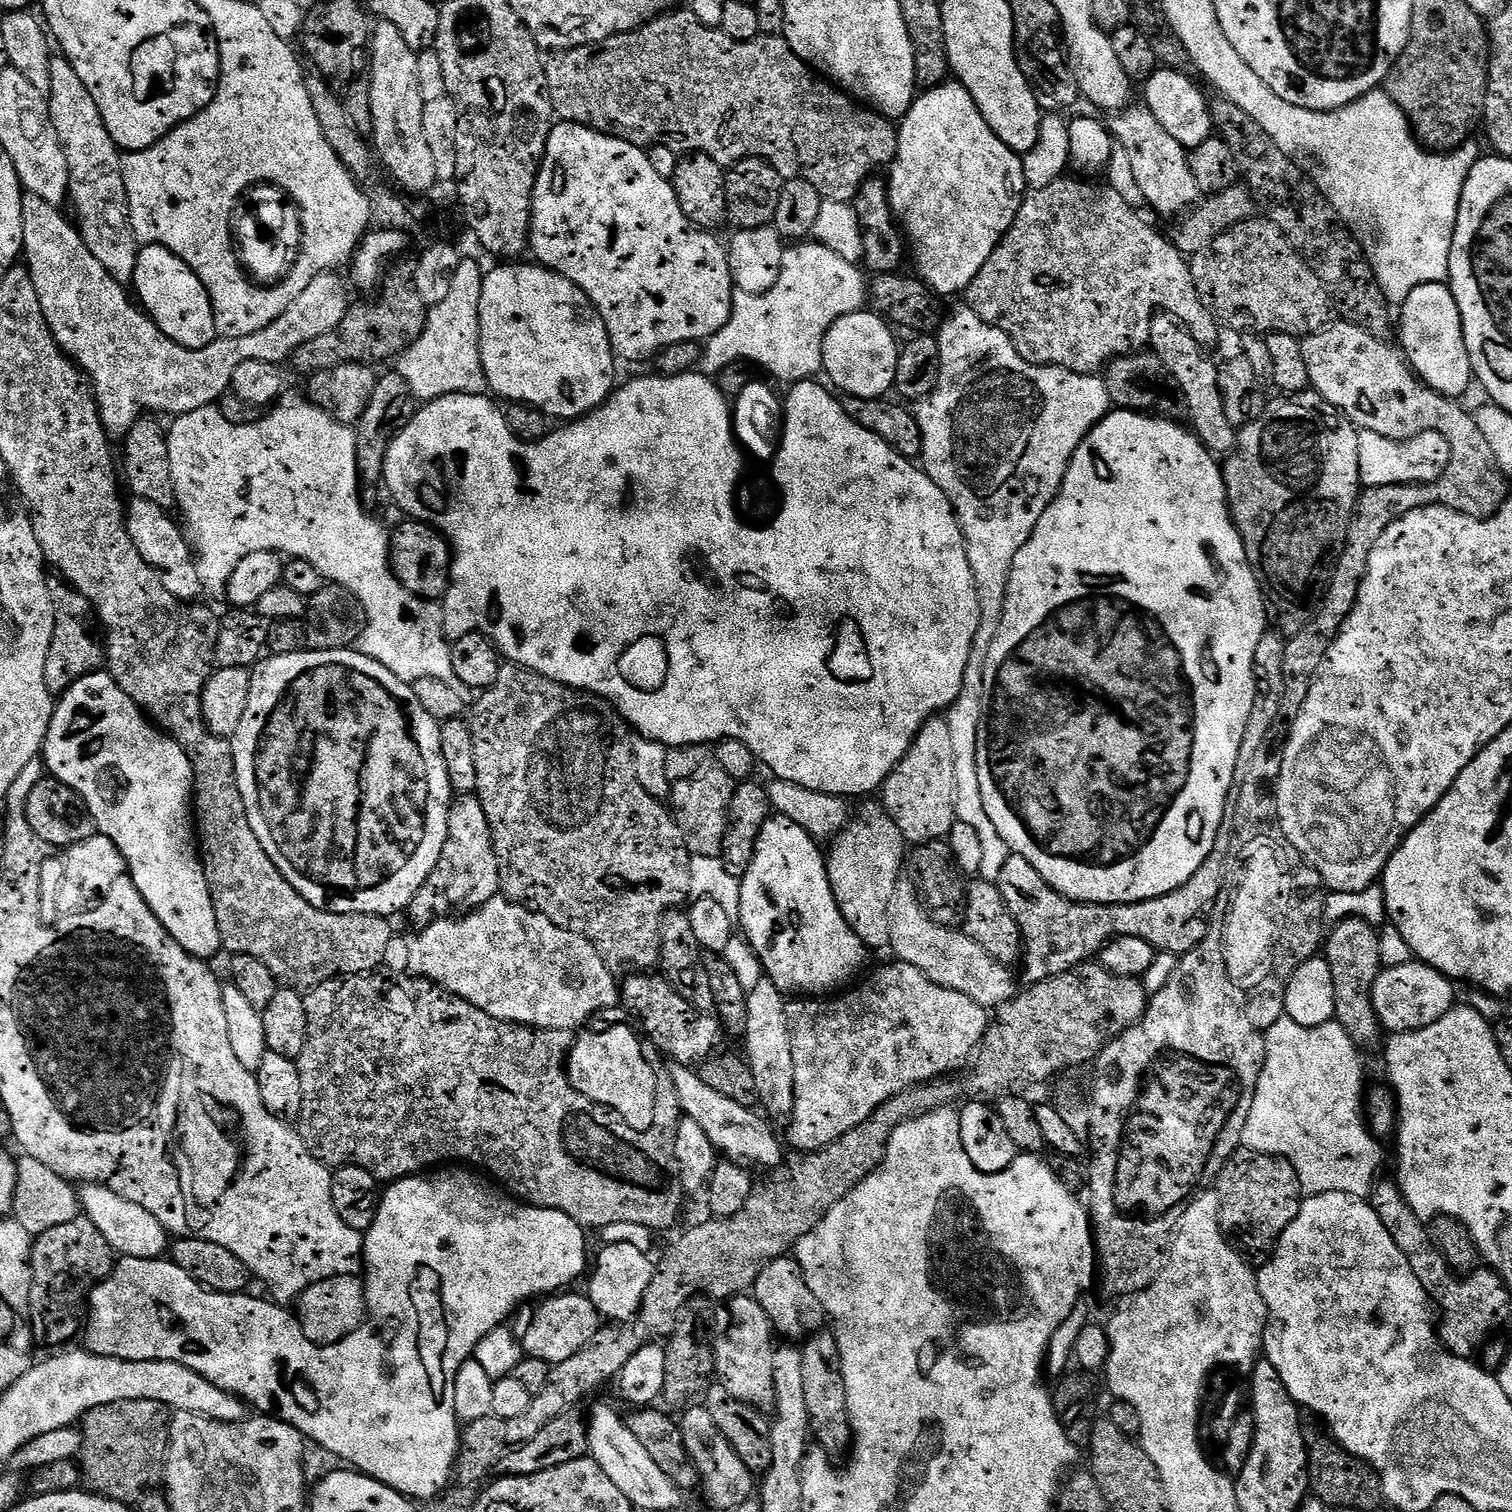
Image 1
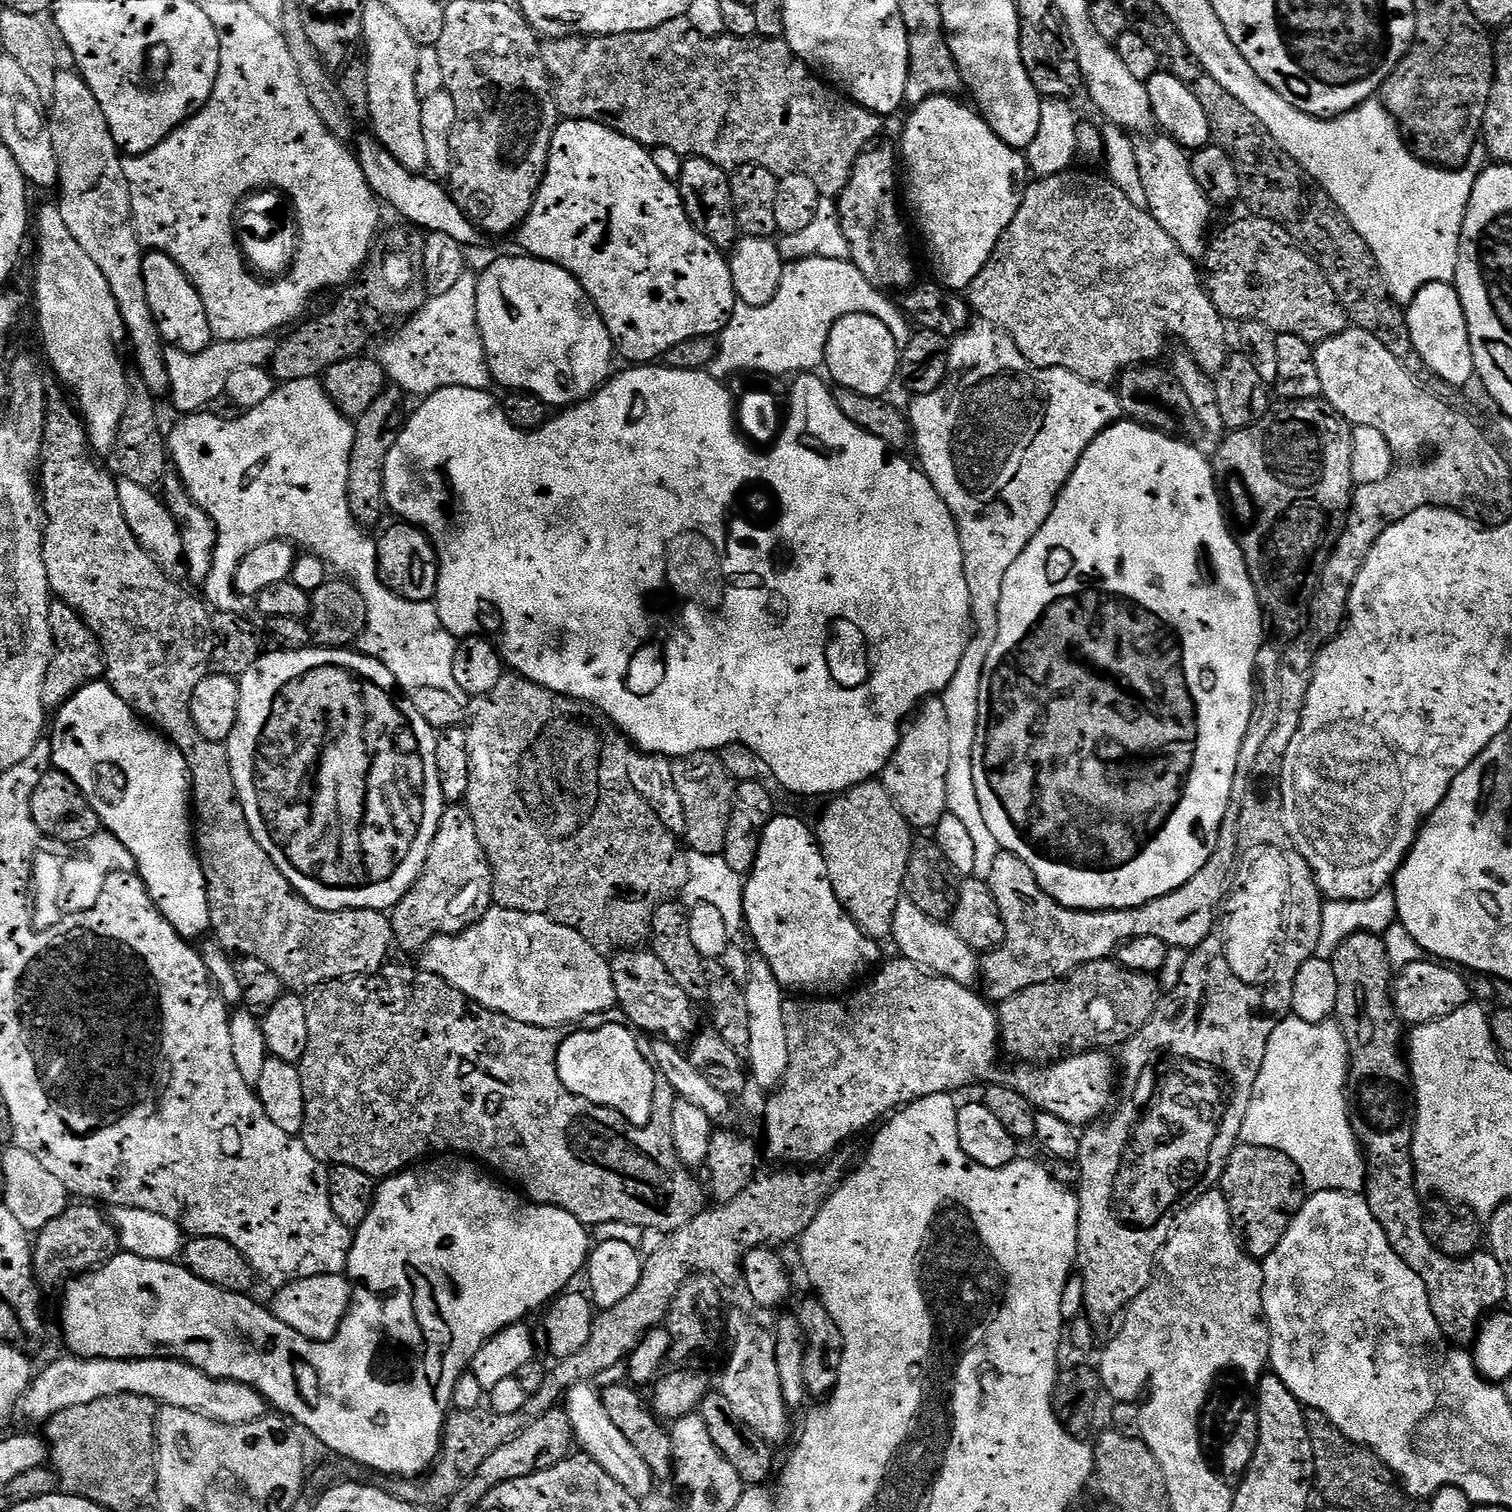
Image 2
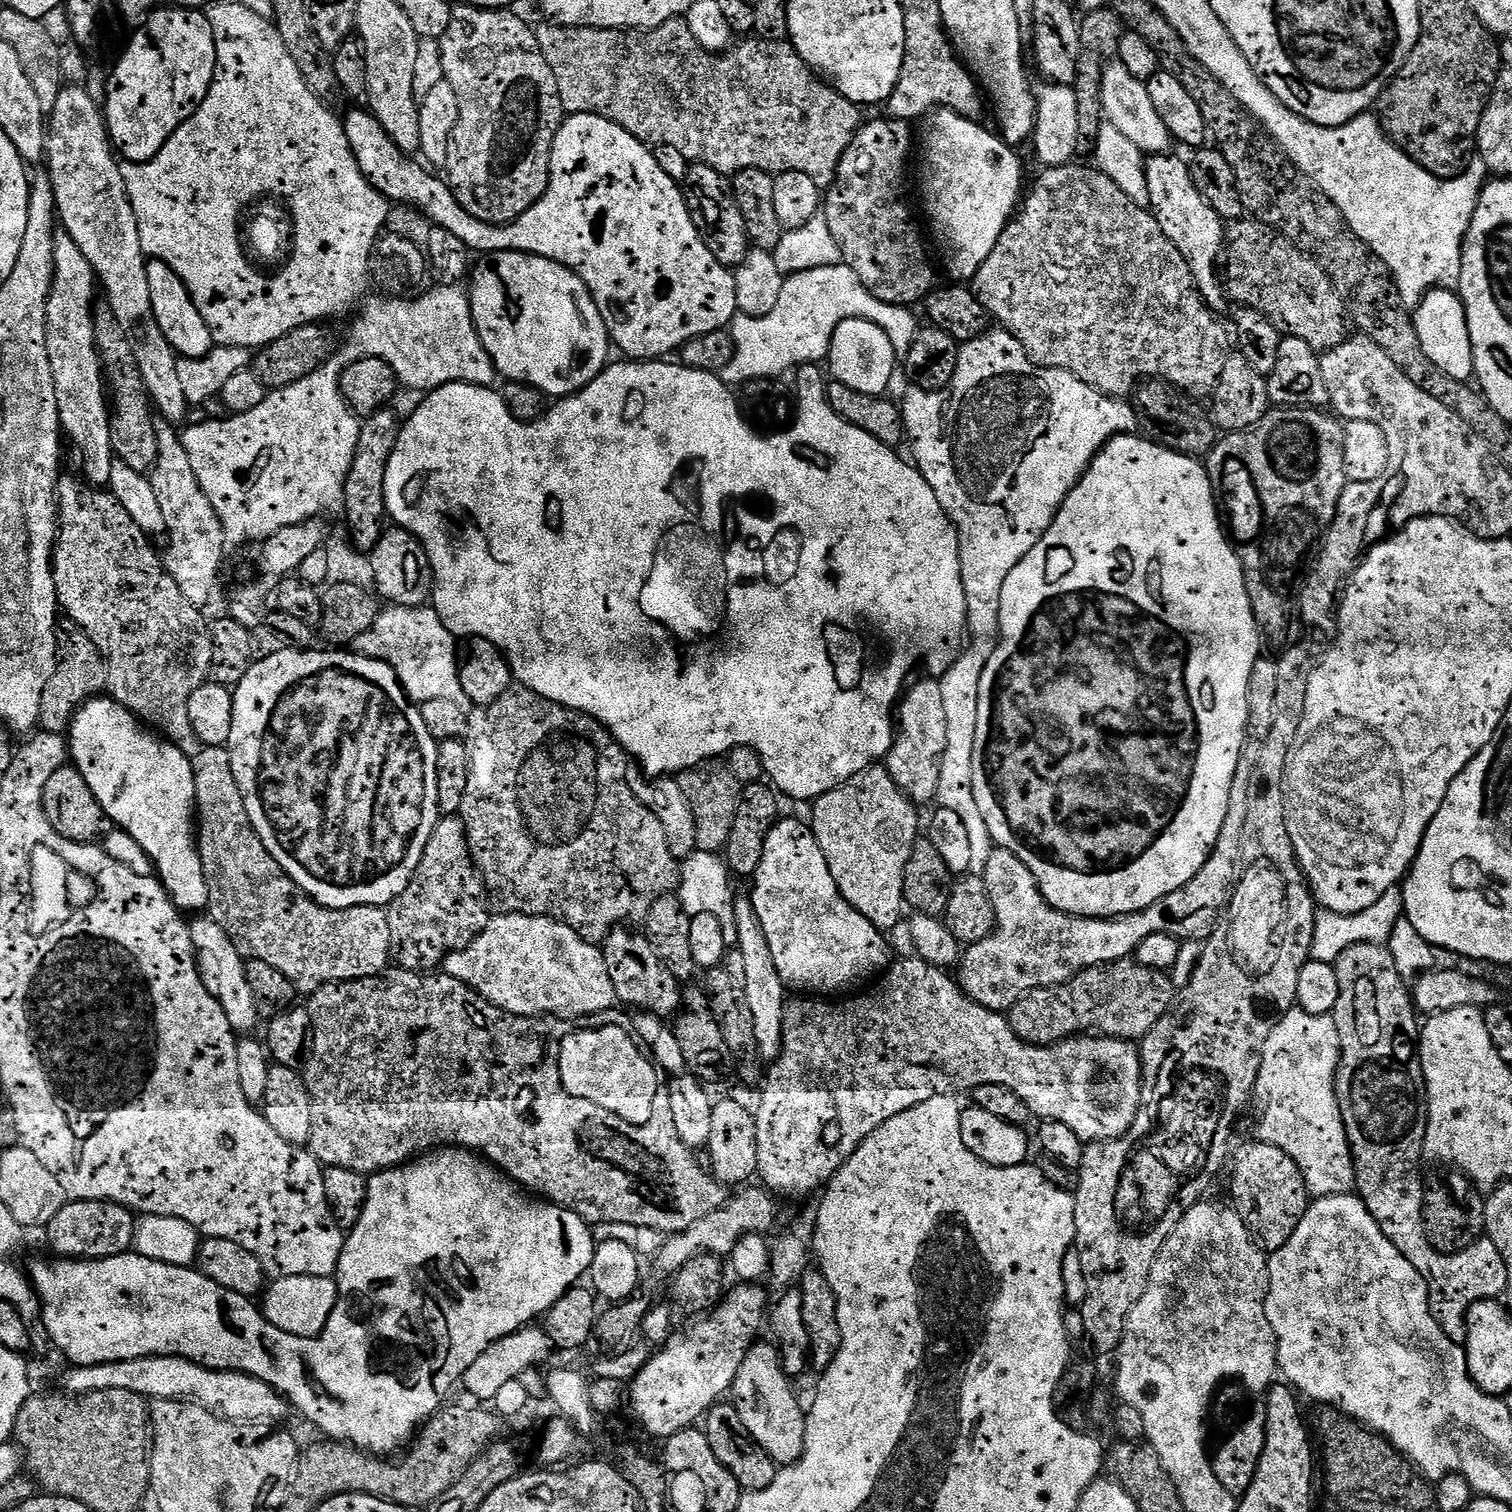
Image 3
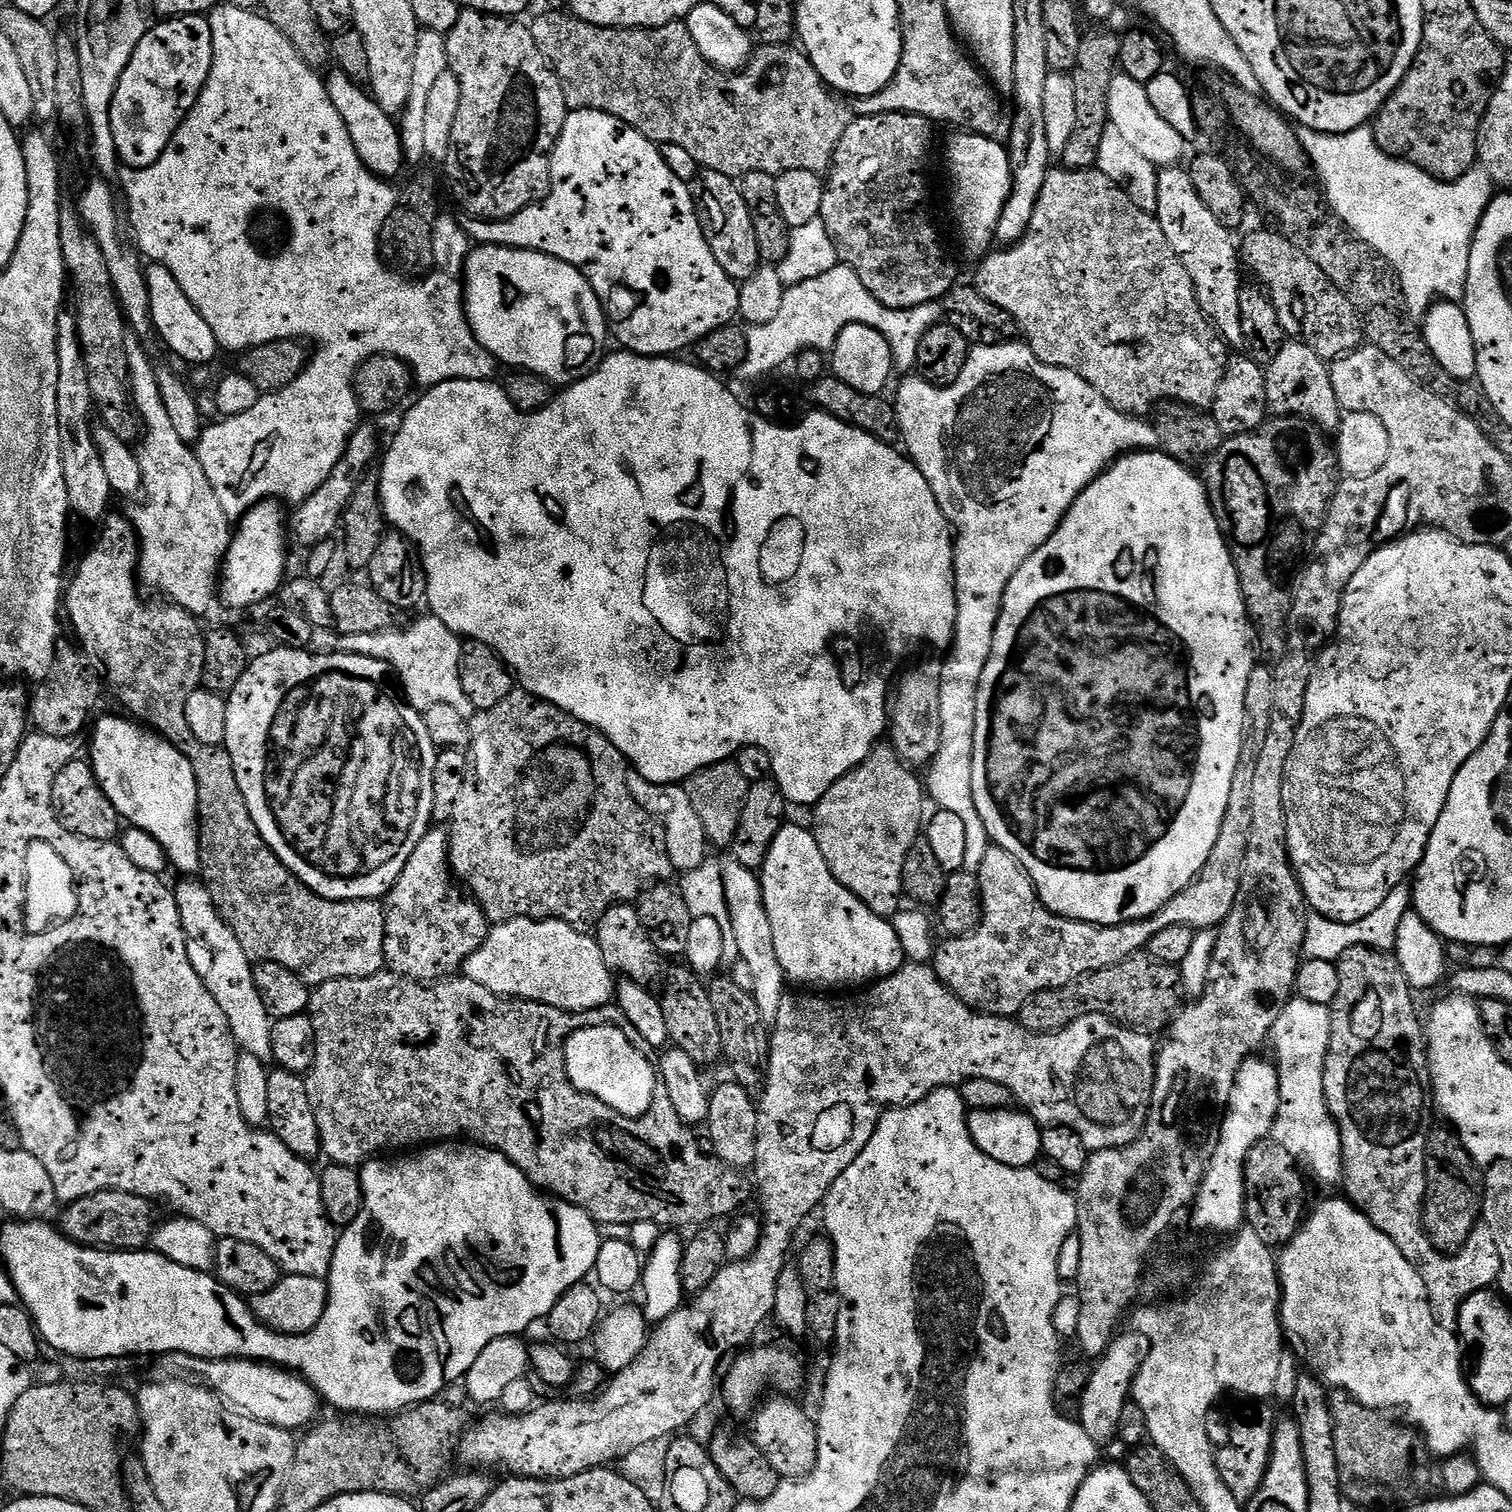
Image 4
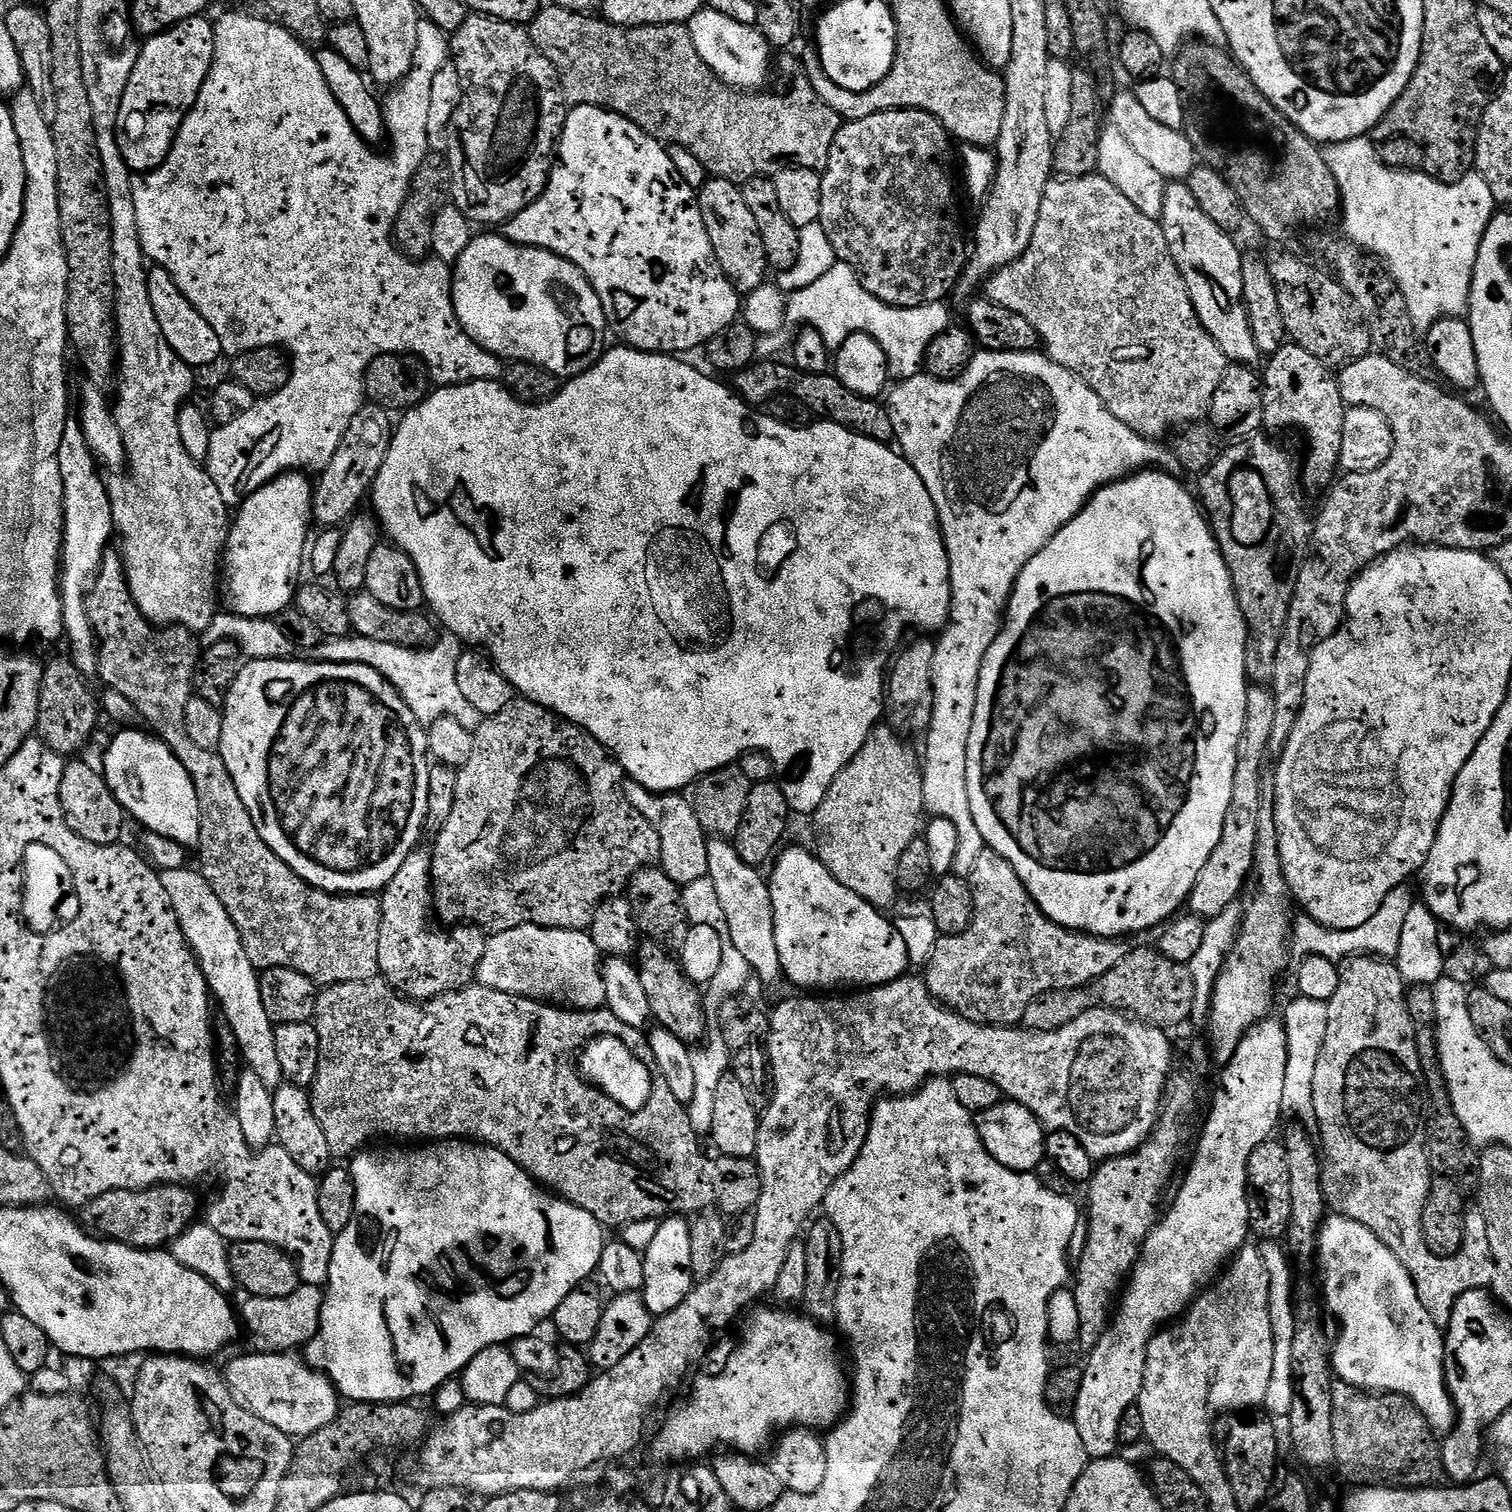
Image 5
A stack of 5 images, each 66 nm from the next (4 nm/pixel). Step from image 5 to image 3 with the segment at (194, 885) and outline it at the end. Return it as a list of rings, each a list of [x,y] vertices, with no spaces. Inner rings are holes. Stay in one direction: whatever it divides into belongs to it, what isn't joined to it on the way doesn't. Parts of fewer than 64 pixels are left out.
[[[209,916],[195,917],[190,923],[191,942],[196,950],[197,965],[203,985],[211,996],[218,1002],[229,1019],[233,1032],[237,1034],[250,1034],[256,1024],[260,1022],[255,1008],[252,989],[245,974],[245,960],[233,944],[232,937]]]

